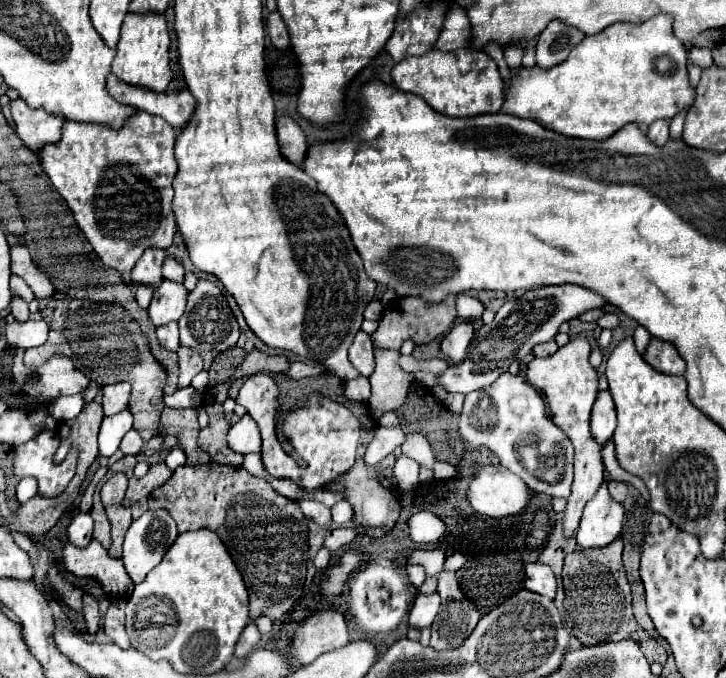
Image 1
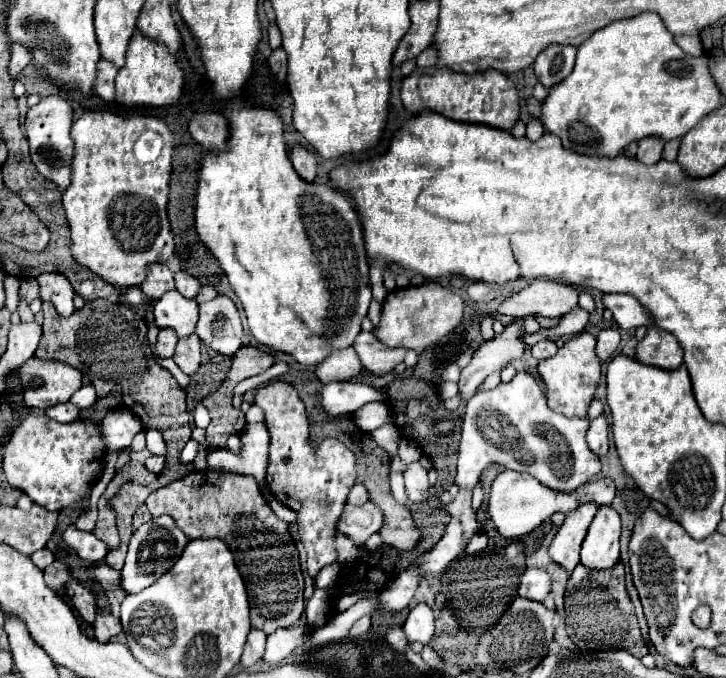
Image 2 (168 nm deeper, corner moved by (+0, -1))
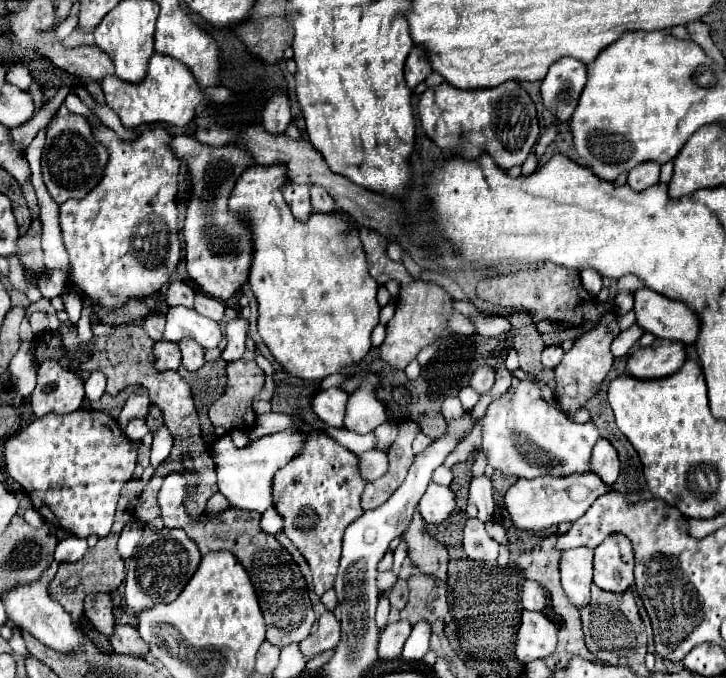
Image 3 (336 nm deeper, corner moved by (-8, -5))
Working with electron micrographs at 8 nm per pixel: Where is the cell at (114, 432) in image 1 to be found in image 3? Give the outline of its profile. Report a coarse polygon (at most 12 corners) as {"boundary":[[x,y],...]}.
{"boundary":[[131,418],[125,434],[131,440],[141,440],[149,428],[145,418]]}

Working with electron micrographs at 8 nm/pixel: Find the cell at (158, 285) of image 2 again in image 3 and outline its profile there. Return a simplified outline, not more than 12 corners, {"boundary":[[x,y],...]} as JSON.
{"boundary":[[183,282],[169,284],[169,306],[193,308],[193,288]]}

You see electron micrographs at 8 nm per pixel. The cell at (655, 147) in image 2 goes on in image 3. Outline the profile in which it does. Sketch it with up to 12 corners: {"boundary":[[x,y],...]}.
{"boundary":[[641,164],[627,174],[627,186],[641,192],[659,182],[659,164]]}

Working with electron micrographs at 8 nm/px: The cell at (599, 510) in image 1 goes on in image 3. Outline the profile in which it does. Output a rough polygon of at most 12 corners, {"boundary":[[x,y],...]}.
{"boundary":[[625,536],[595,548],[593,582],[607,592],[633,588],[633,548]]}

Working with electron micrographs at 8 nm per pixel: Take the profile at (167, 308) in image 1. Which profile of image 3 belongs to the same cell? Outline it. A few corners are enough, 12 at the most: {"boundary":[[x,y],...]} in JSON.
{"boundary":[[171,308],[161,340],[191,336],[203,348],[223,340],[221,324],[189,308]]}

